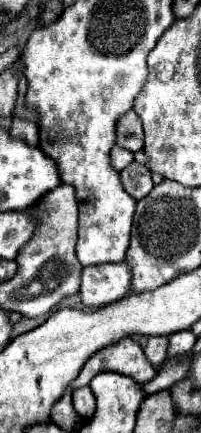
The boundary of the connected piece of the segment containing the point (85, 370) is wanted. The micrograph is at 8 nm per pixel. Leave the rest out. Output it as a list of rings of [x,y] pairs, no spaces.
[[[130,337],[98,351],[96,355],[92,355],[86,361],[86,365],[82,367],[80,375],[72,381],[72,389],[88,385],[90,379],[94,375],[98,375],[100,371],[122,373],[122,375],[128,375],[128,377],[136,379],[138,383],[146,383],[156,375],[156,371],[152,369],[152,365],[146,359],[142,347]]]

